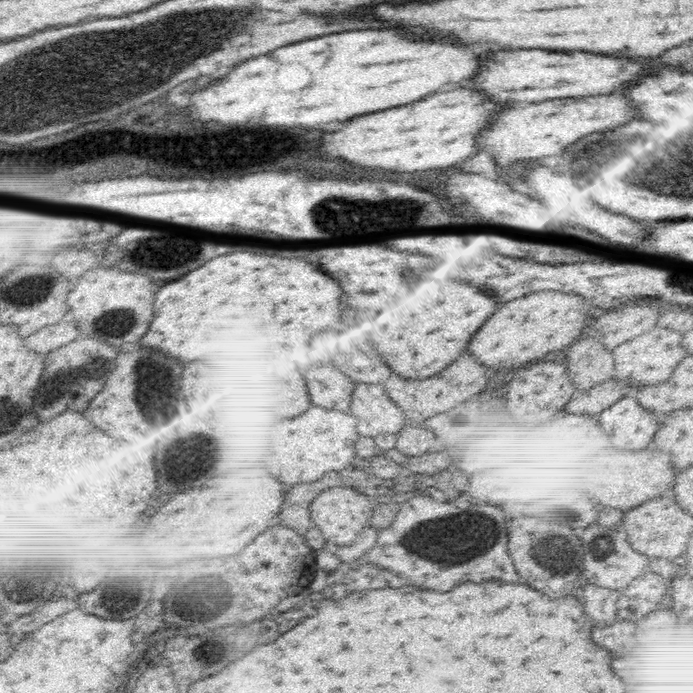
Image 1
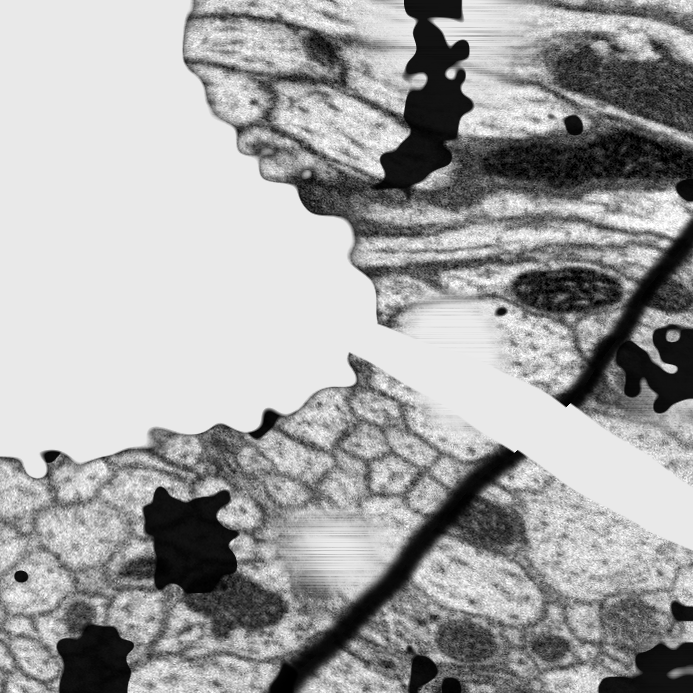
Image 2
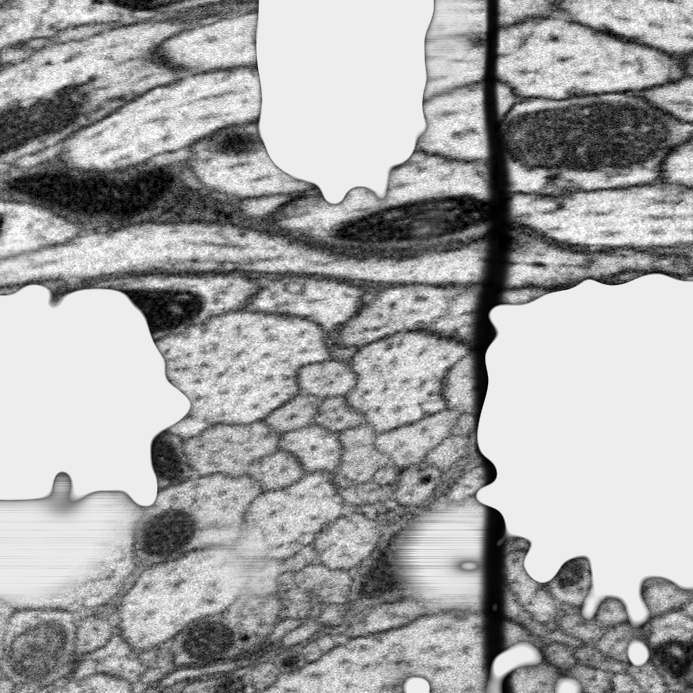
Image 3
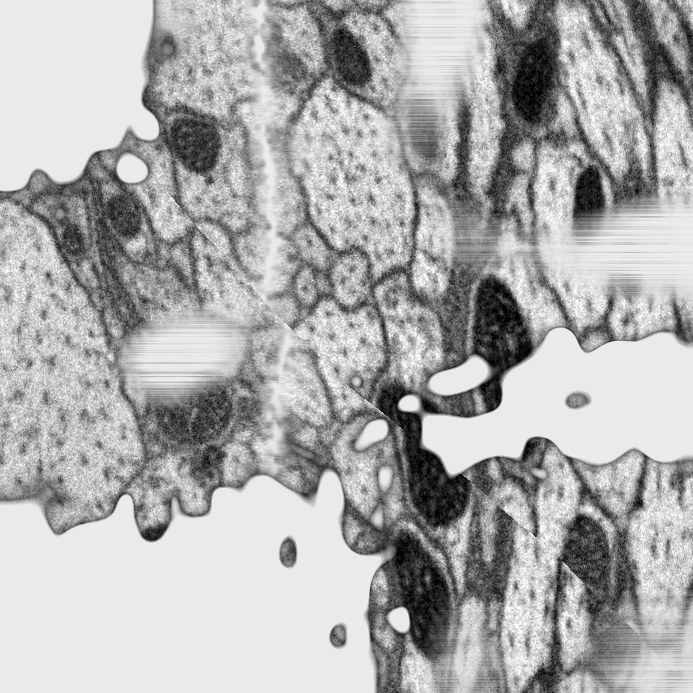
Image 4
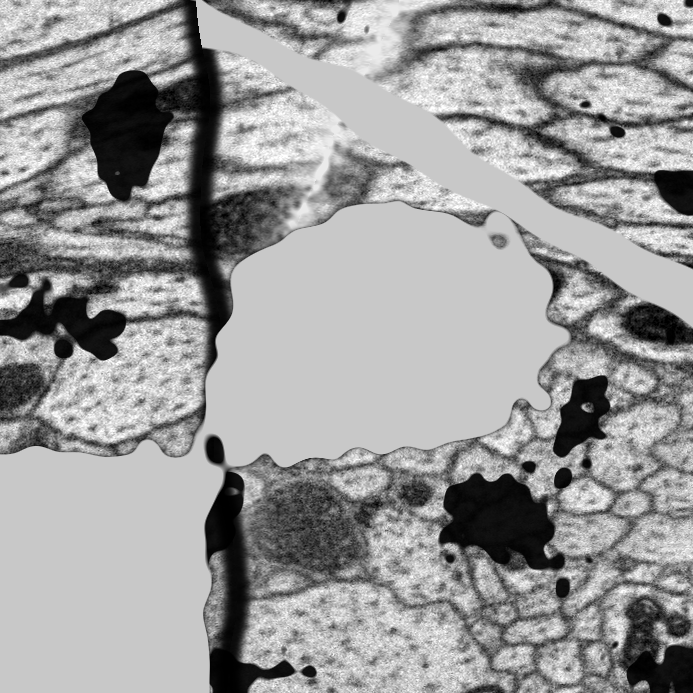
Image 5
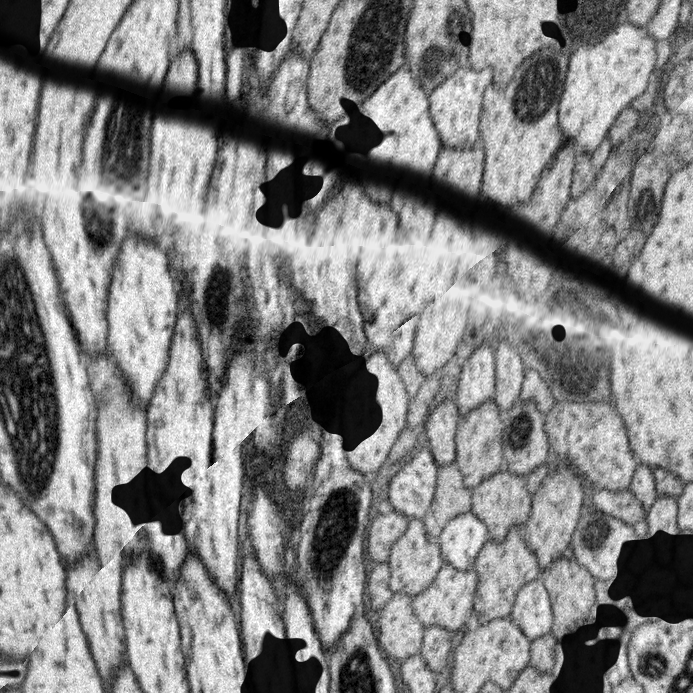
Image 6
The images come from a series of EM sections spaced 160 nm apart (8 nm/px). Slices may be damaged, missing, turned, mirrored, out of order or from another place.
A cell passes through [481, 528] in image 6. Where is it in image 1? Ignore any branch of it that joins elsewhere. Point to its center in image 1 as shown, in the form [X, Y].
[633, 429]

